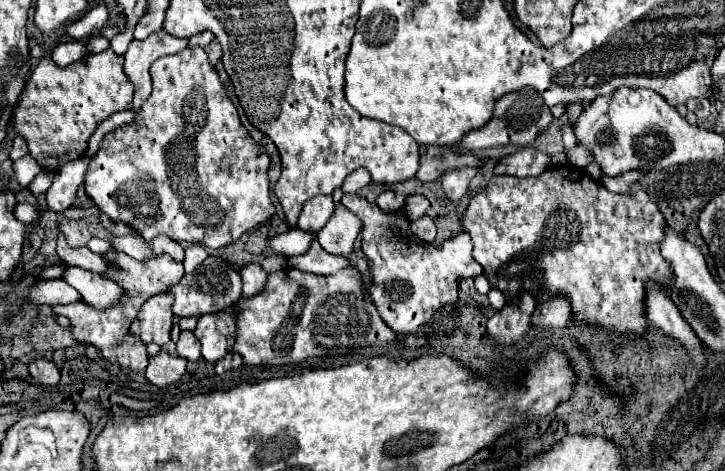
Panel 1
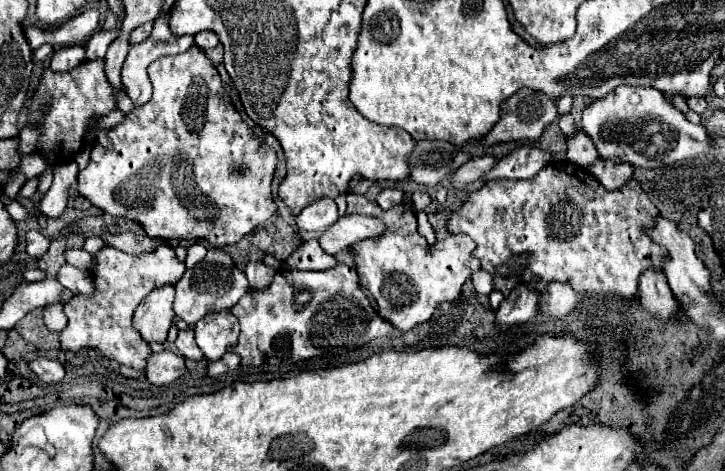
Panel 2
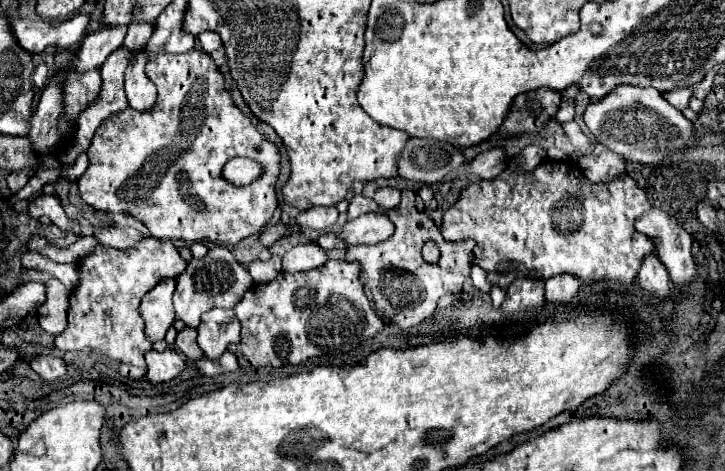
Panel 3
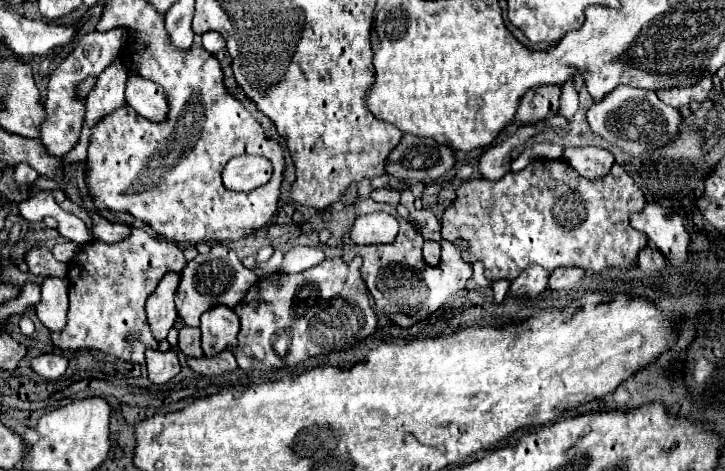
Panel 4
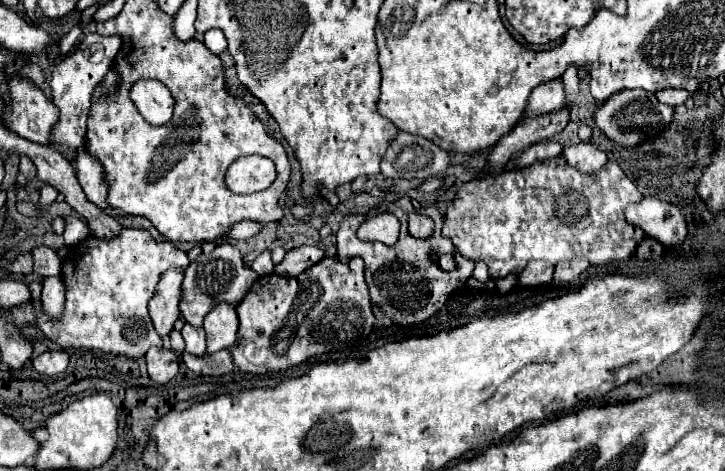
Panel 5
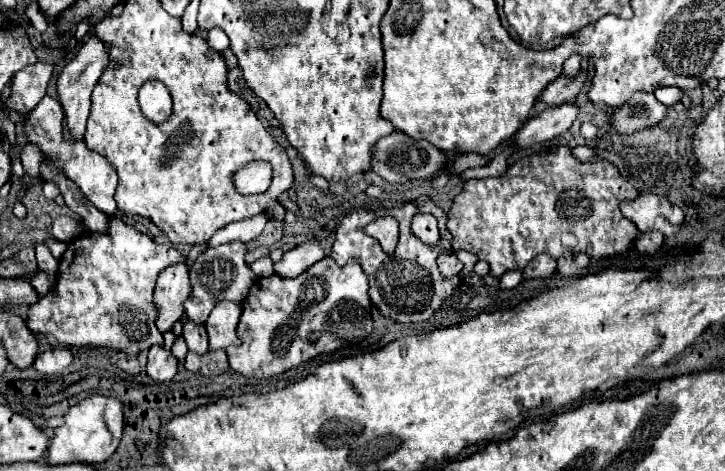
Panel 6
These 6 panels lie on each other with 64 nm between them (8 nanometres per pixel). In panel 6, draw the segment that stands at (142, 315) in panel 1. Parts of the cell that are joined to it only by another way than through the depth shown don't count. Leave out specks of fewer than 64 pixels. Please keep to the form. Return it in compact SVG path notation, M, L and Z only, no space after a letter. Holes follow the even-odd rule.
M172 264L160 272L154 290L154 306L158 310L156 328L160 328L162 334L172 330L174 322L182 318L182 302L188 298L188 292L190 282L186 264Z

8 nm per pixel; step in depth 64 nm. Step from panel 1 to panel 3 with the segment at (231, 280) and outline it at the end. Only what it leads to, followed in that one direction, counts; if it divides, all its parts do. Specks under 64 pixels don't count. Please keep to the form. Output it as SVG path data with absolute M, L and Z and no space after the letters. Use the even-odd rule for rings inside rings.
M212 246L204 258L192 260L188 268L178 276L174 292L174 310L186 326L196 328L204 312L212 308L234 308L250 286L252 286L250 274L234 260L232 252L228 248Z

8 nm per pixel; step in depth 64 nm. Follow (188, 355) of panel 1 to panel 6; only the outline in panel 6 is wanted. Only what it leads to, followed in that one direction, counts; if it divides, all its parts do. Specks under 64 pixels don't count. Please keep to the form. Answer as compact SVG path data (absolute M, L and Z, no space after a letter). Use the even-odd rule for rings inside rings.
M186 320L182 336L184 336L190 352L196 352L196 354L208 352L208 334L202 324L194 324L194 322Z

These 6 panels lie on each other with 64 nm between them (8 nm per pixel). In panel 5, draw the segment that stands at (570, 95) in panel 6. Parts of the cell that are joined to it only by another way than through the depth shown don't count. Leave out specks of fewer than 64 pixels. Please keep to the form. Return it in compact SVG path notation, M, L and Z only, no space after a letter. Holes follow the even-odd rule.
M560 80L540 84L532 90L524 116L542 116L564 108L564 86Z

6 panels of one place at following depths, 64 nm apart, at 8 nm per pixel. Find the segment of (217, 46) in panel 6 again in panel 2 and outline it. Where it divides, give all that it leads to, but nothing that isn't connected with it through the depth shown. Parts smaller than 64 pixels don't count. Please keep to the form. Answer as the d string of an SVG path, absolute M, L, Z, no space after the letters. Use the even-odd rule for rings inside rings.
M198 32L196 36L194 36L194 44L196 46L200 46L202 50L206 50L206 48L214 48L216 44L218 44L218 36L214 34L214 32Z

